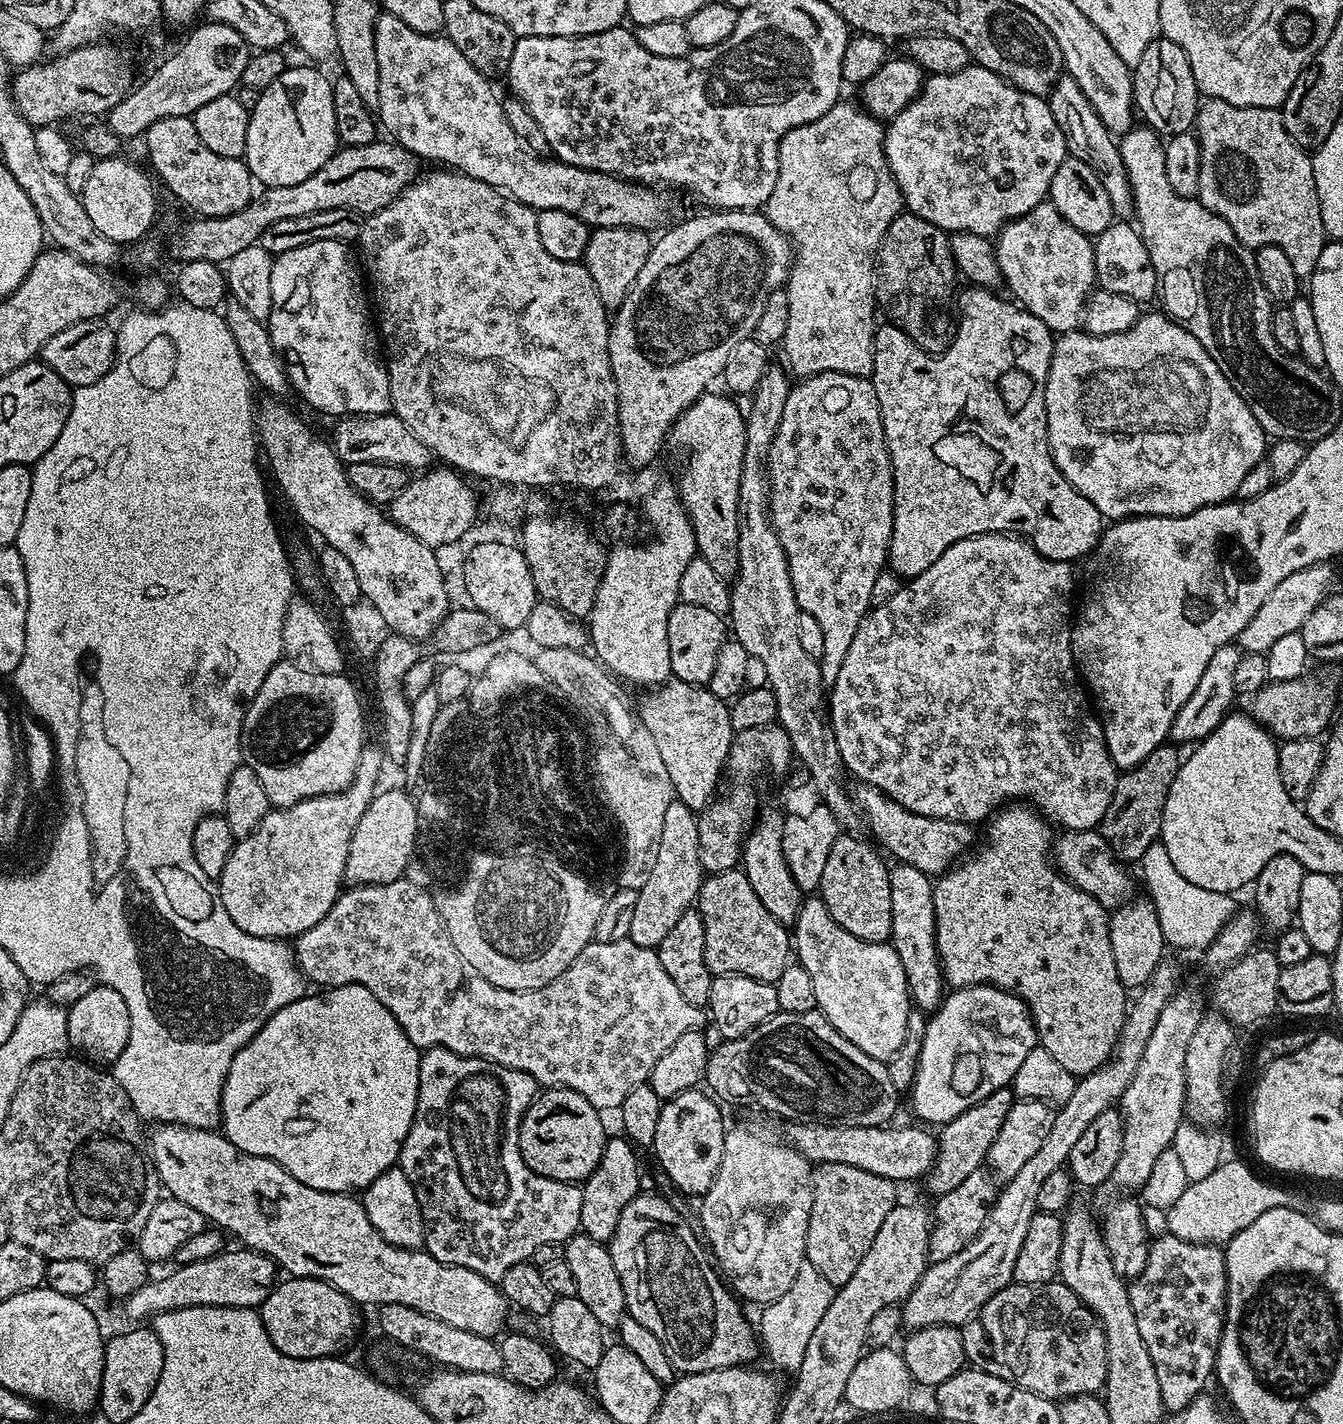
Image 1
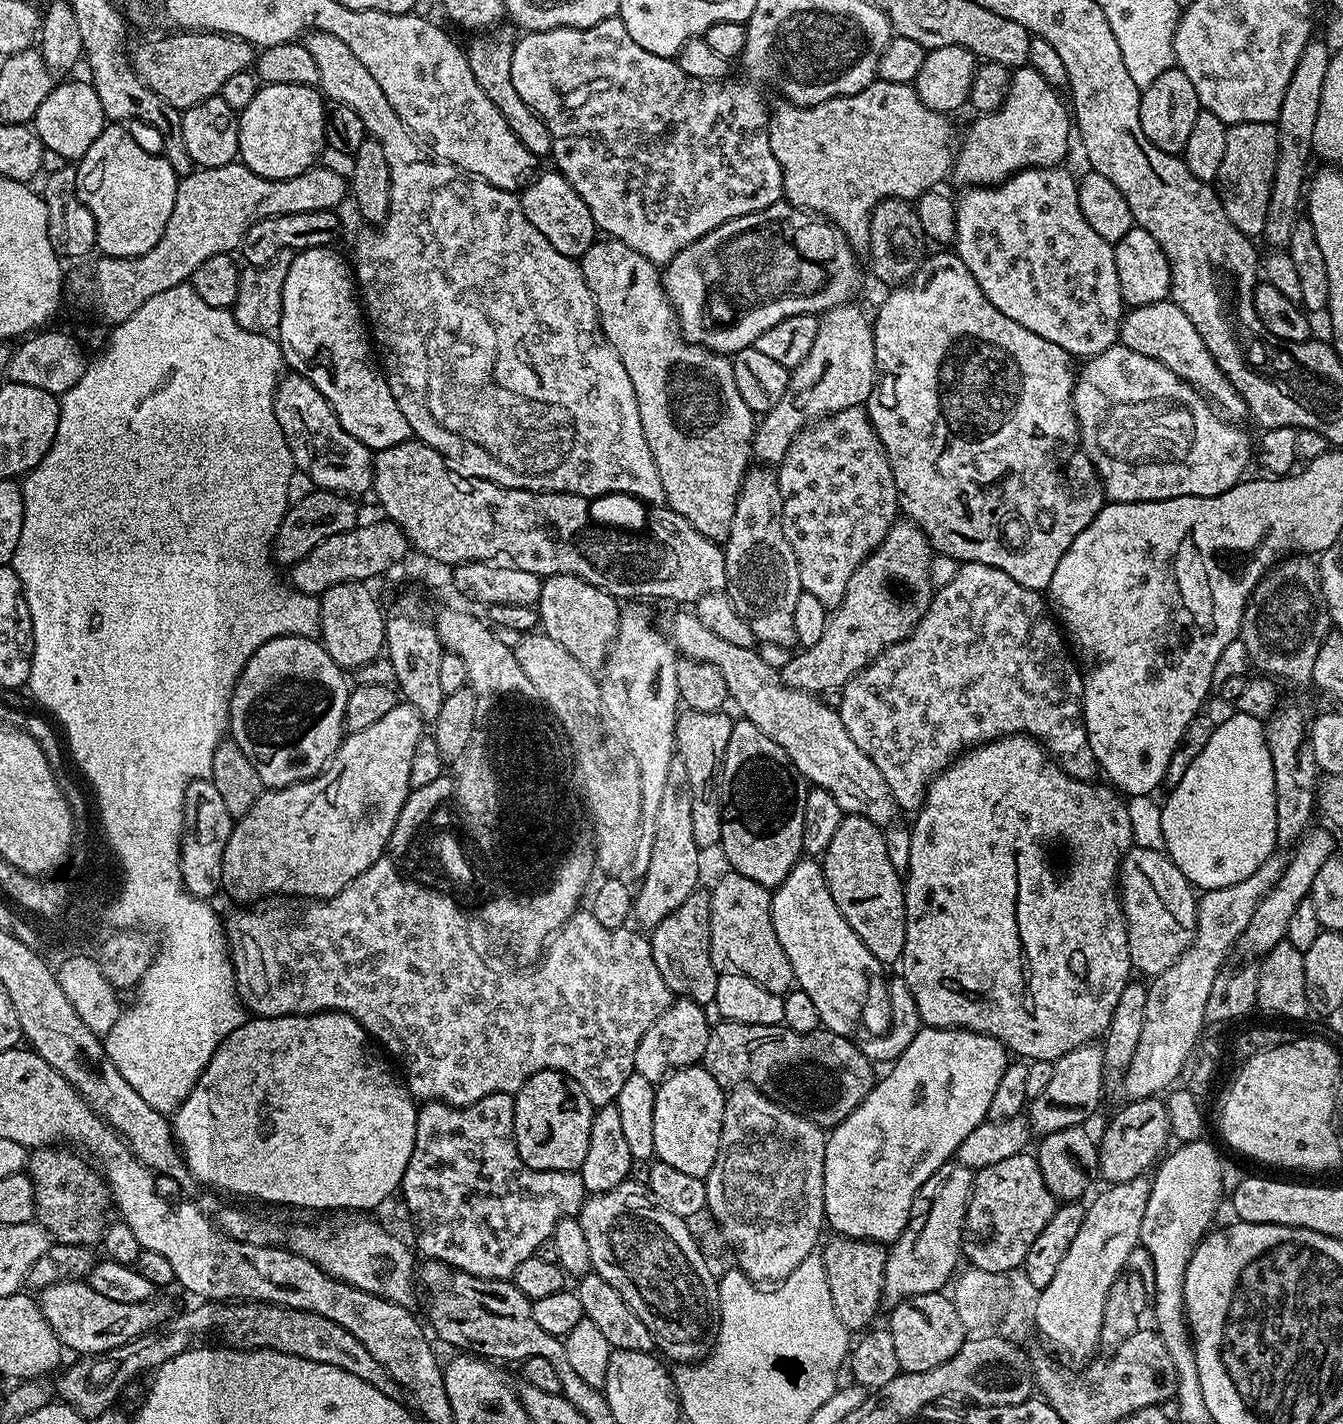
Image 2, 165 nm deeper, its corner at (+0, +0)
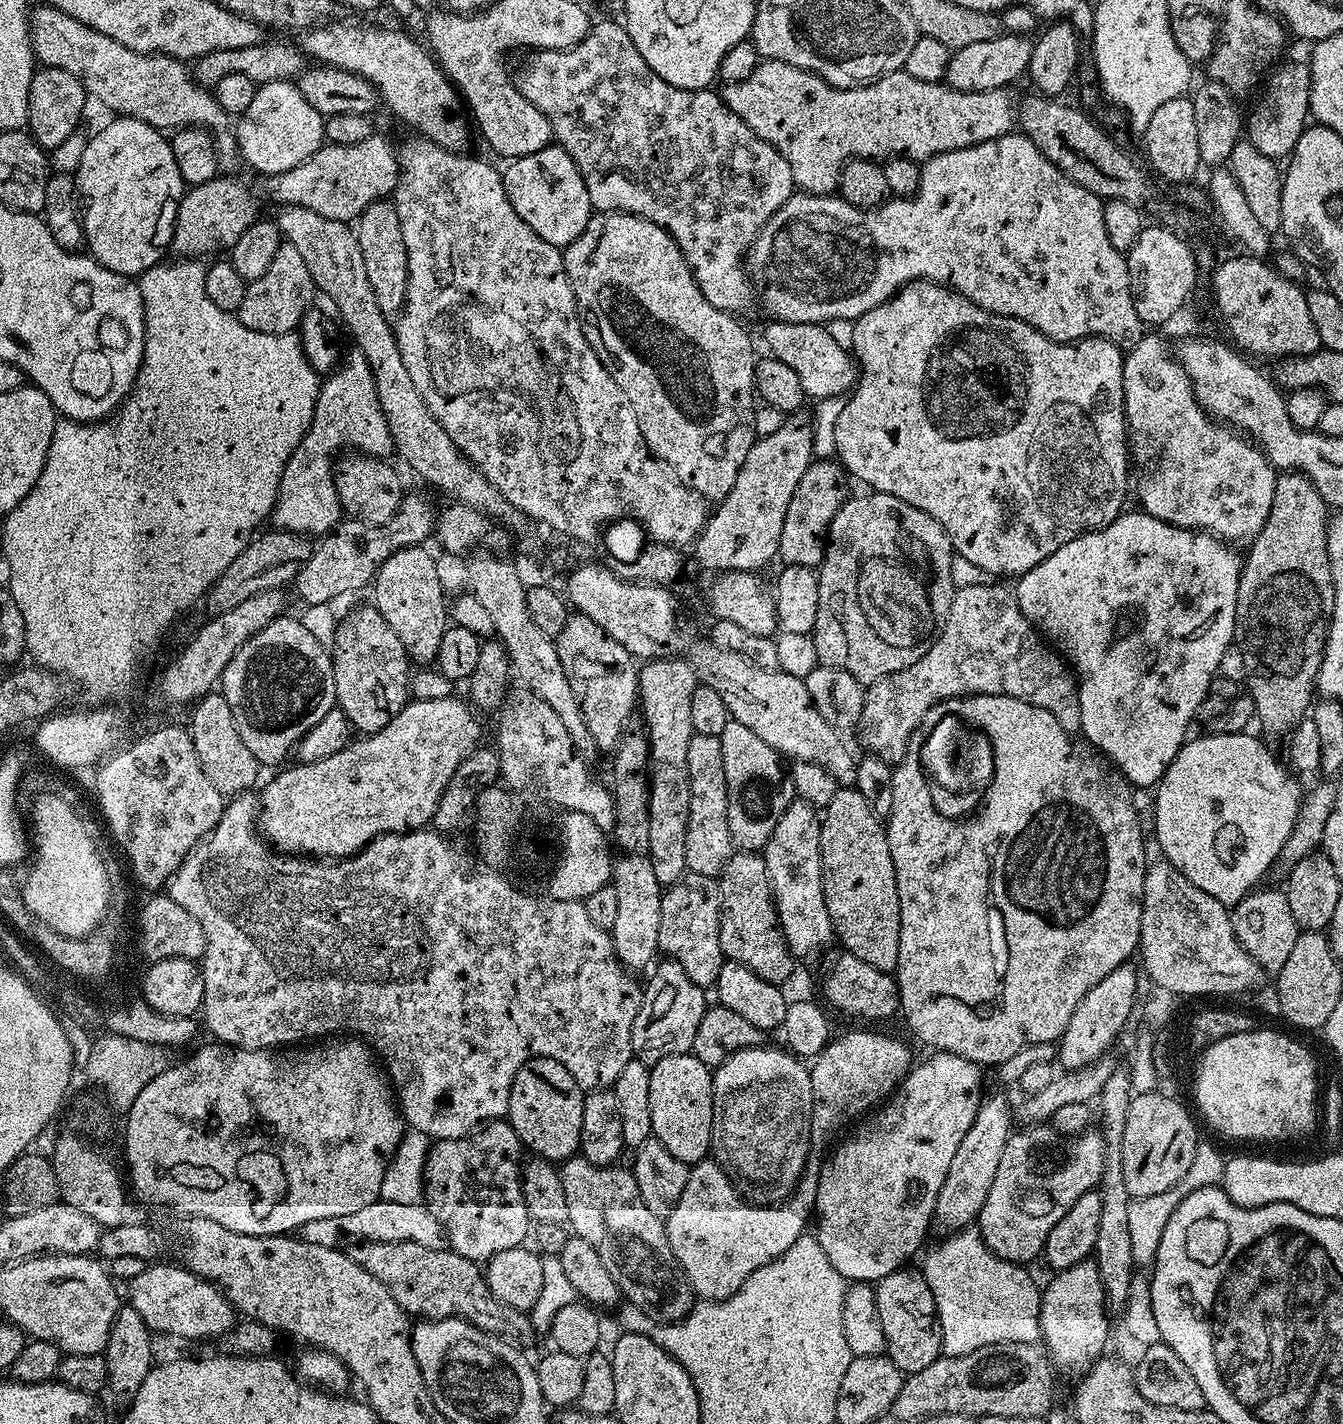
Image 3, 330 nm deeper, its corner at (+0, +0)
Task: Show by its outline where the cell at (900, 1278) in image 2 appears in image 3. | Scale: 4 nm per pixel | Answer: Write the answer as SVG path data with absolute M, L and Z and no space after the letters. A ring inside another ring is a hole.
M985 1095L980 1101L974 1122L966 1130L962 1142L958 1142L958 1150L954 1150L950 1170L946 1170L946 1182L942 1182L942 1190L938 1190L934 1220L945 1228L945 1233L951 1234L969 1227L979 1217L980 1207L990 1192L990 1182L994 1182L994 1170L998 1170L998 1158L1002 1158L1004 1143L1013 1128L1007 1102L1000 1096Z

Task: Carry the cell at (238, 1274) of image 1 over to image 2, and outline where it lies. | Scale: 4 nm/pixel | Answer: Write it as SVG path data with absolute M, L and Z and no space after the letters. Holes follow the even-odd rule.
M82 1280L57 1282L54 1286L43 1289L39 1293L38 1303L61 1345L65 1349L73 1348L76 1354L114 1350L114 1346L122 1346L159 1324L166 1323L174 1312L174 1308L159 1298L146 1302L113 1302Z

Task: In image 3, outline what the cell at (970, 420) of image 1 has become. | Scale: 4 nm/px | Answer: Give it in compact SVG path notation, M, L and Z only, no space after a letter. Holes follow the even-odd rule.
M914 280L905 284L889 300L866 310L851 325L850 351L858 365L858 379L847 397L844 409L832 424L832 440L836 443L835 455L849 477L857 476L868 483L869 489L894 494L902 502L910 502L918 510L930 514L944 527L955 555L969 560L976 568L989 572L989 577L1019 578L1034 570L1038 562L1050 558L1054 550L1066 546L1087 532L1114 522L1125 511L1124 499L1128 496L1128 464L1130 468L1130 441L1128 421L1124 418L1124 357L1121 345L1089 336L1071 344L1046 338L1034 326L1018 318L999 316L982 310L964 296L934 284L930 280Z

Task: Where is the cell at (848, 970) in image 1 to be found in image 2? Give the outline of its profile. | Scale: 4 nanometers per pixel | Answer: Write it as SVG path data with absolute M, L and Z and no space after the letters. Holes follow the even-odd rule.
M801 858L772 892L774 934L790 958L790 966L799 991L810 994L818 1009L820 1023L827 1031L851 1037L852 1023L869 1004L876 1012L888 1007L888 994L872 984L868 975L881 967L880 960L862 946L862 938L850 930L828 889L822 864L816 858Z

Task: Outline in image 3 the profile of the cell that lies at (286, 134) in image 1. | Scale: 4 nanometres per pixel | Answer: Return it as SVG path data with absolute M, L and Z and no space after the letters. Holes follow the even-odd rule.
M279 80L257 87L254 102L238 117L234 124L236 147L239 155L264 178L294 170L306 158L310 158L325 143L324 121L306 98L297 90L291 80Z

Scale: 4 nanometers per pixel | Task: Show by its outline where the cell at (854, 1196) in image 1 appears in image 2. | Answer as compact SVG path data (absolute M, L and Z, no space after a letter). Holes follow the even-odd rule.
M836 1236L826 1244L823 1245L822 1255L830 1298L834 1298L834 1314L838 1314L838 1322L842 1322L849 1333L859 1333L871 1325L868 1323L882 1305L884 1267L888 1257L885 1245L874 1244L871 1240L849 1240L847 1236Z

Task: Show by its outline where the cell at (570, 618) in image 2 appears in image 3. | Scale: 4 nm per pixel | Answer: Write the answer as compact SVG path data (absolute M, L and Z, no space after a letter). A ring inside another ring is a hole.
M579 614L569 615L566 626L554 639L562 670L566 670L570 690L578 698L593 745L597 749L615 749L629 727L632 711L638 708L637 661L622 642L614 642L614 638L607 636L598 622Z

